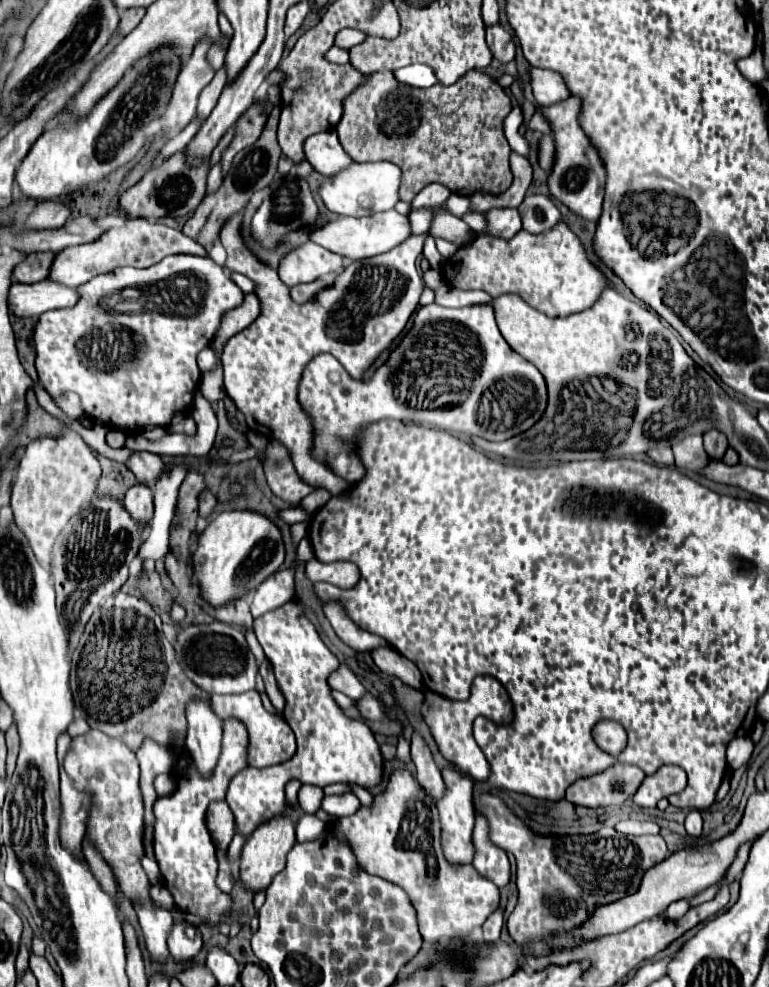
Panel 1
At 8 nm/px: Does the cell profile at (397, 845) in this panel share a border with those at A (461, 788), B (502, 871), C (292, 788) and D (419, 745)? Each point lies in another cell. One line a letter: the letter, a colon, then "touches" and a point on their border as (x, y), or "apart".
A: touches (441, 844)
B: touches (484, 877)
C: apart
D: touches (423, 788)

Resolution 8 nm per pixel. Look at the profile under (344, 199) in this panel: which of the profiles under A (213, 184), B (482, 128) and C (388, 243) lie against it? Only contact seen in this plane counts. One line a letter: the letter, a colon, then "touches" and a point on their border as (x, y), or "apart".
A: apart
B: touches (391, 163)
C: touches (363, 216)

